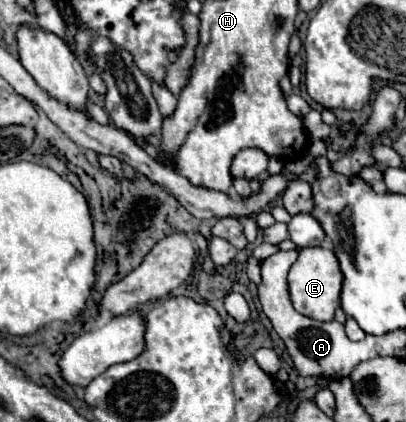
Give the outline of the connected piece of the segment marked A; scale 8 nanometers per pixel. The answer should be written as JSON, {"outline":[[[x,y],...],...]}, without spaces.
{"outline":[[[288,250],[288,252],[278,252],[272,254],[270,258],[262,260],[262,282],[258,284],[258,296],[260,296],[260,304],[262,304],[262,312],[270,318],[276,334],[284,340],[288,354],[294,360],[294,366],[298,370],[300,376],[314,376],[314,378],[326,378],[326,380],[336,380],[342,376],[348,376],[350,370],[362,362],[362,360],[370,360],[374,356],[380,356],[378,346],[376,346],[376,338],[374,336],[366,336],[360,342],[352,342],[346,332],[344,326],[336,320],[332,322],[318,322],[312,320],[300,312],[294,310],[290,298],[288,298],[288,284],[286,284],[286,274],[290,270],[290,264],[296,262],[298,258],[298,250]]]}

